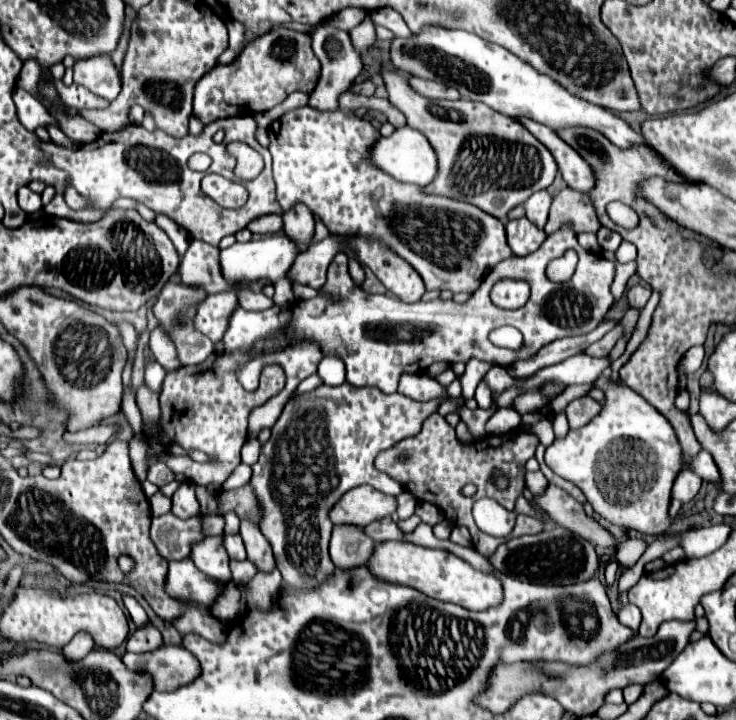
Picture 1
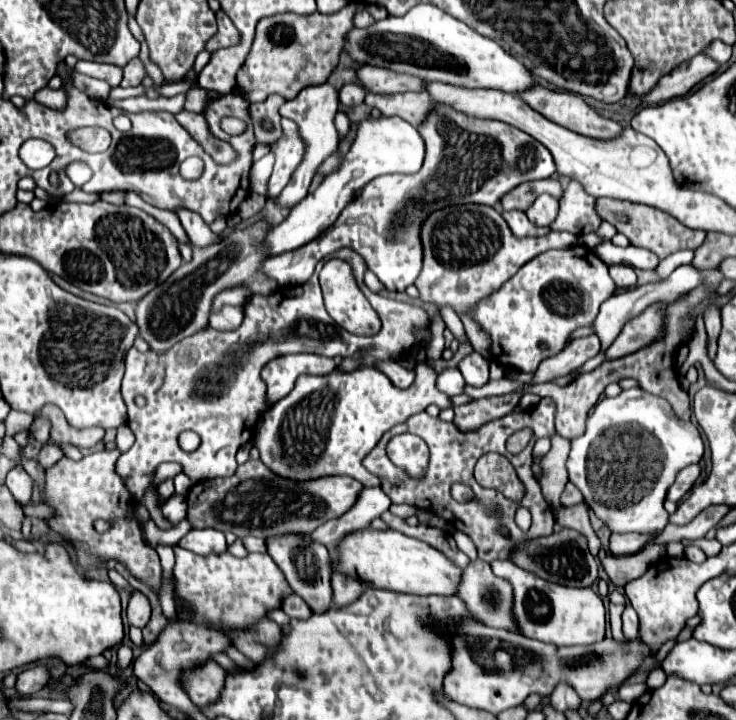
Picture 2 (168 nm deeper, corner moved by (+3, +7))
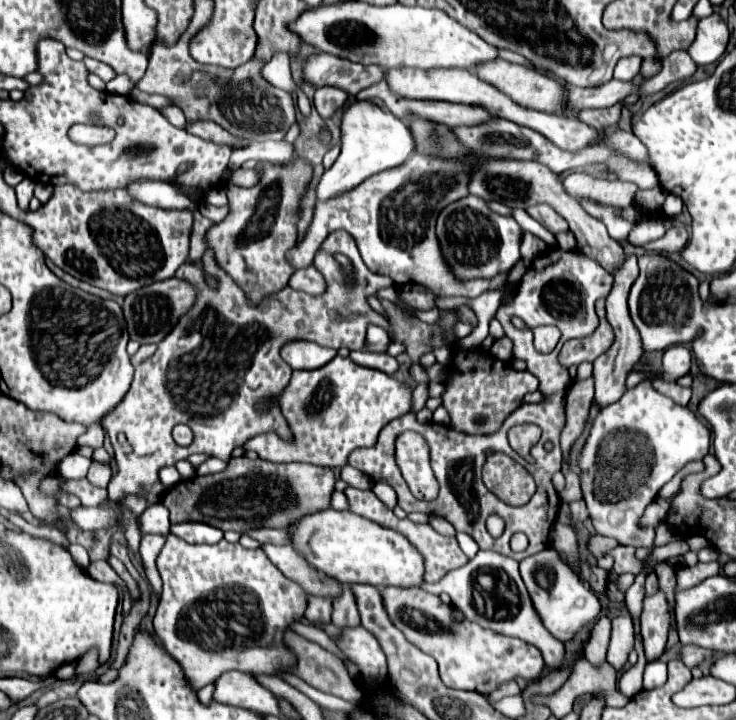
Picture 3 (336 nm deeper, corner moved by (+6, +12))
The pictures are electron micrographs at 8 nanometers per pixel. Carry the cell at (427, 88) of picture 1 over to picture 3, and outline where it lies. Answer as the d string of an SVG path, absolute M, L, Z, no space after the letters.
M320 52L310 54L302 64L302 80L314 88L334 86L354 96L360 90L384 80L384 70Z

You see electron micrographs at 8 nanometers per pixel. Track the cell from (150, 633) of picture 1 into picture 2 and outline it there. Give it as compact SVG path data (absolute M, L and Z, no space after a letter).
M133 591L131 599L129 599L129 607L127 607L127 621L129 621L129 625L143 629L147 625L149 617L151 617L151 607L149 607L147 597L141 595L139 591Z

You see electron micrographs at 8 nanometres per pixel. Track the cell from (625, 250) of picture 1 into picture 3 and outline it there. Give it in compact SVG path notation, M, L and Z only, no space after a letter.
M642 219L636 228L632 230L632 234L628 236L628 242L630 244L646 244L646 242L652 242L652 240L658 240L660 236L664 236L666 228L656 222L656 220Z

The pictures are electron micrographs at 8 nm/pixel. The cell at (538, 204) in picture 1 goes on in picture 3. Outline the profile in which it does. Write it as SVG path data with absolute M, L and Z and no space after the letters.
M546 204L530 206L530 208L526 208L526 212L528 212L534 220L538 220L544 228L548 228L552 234L560 234L560 232L566 232L566 230L568 230L566 220L564 220L560 214L556 214L556 212L554 212L550 206L546 206Z

